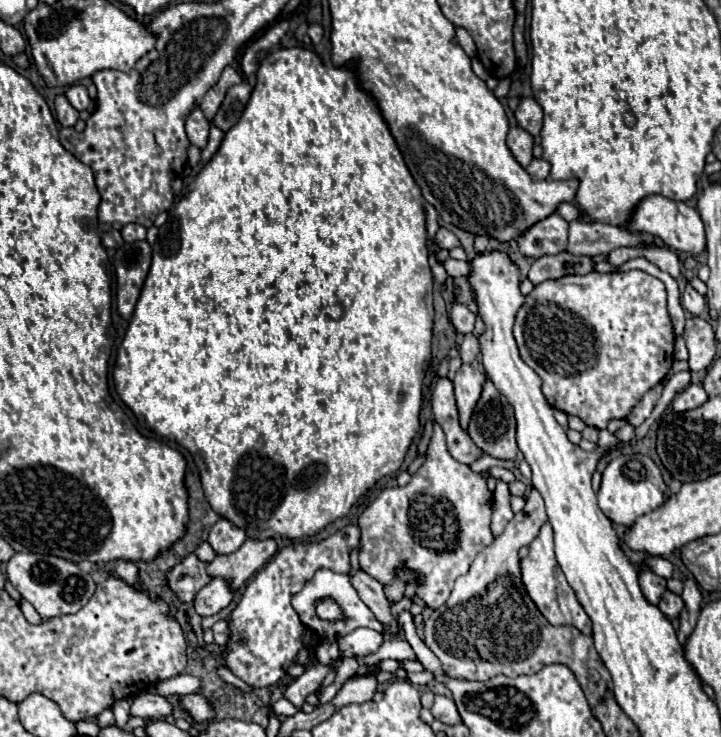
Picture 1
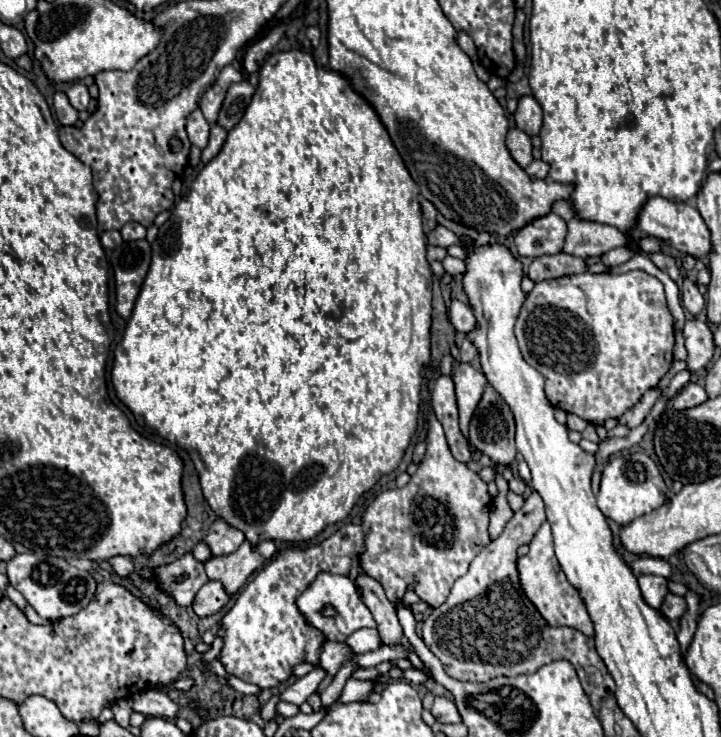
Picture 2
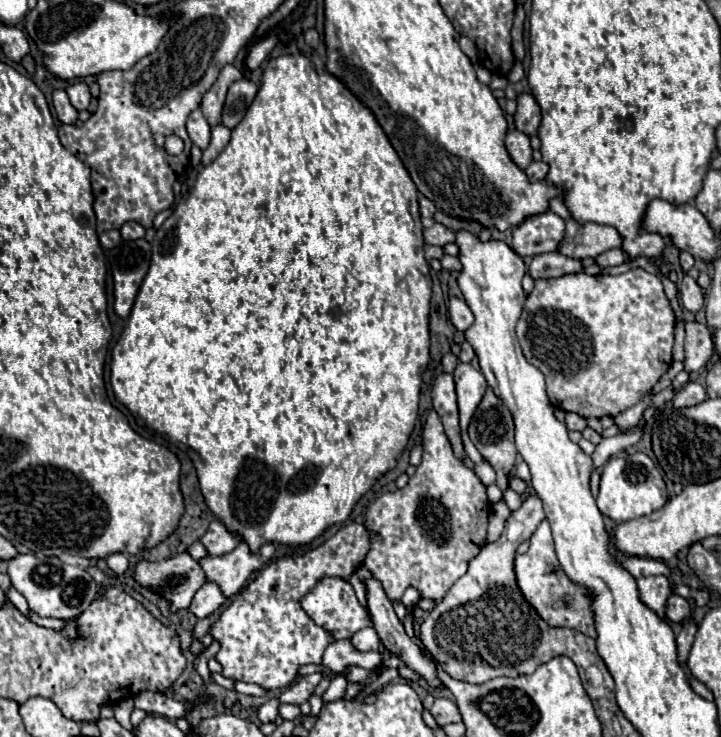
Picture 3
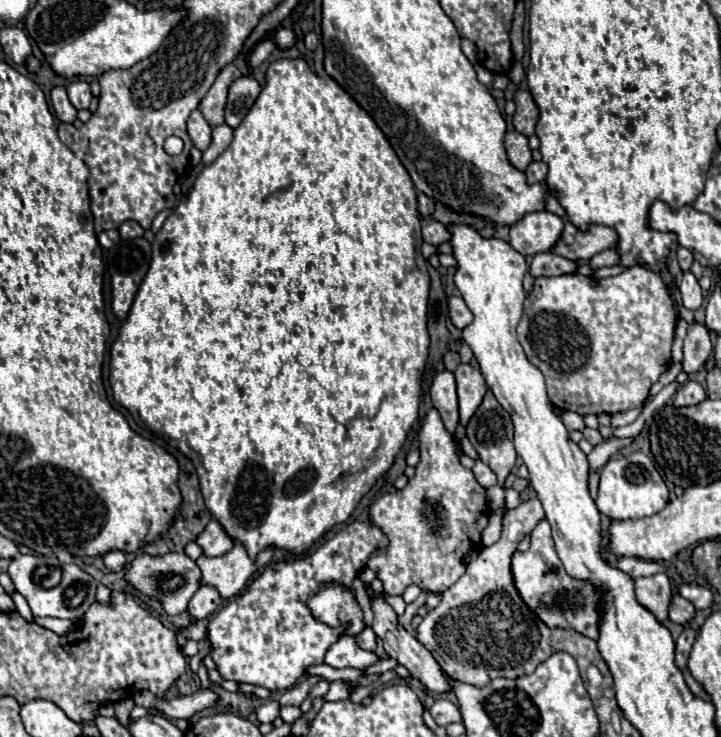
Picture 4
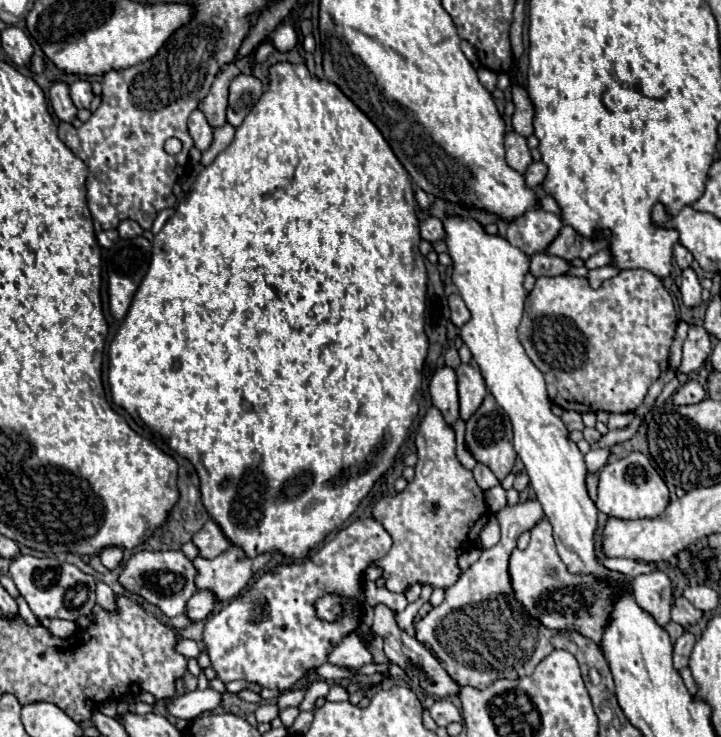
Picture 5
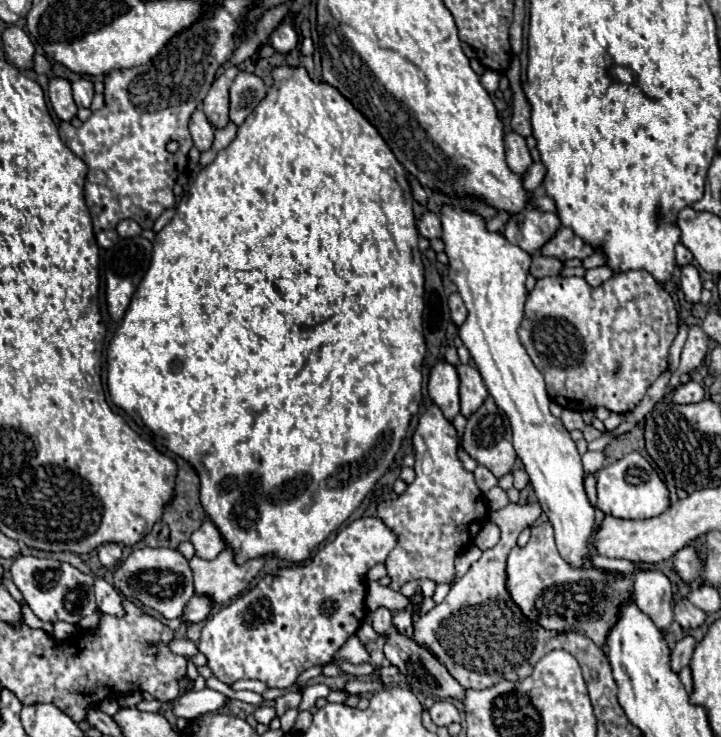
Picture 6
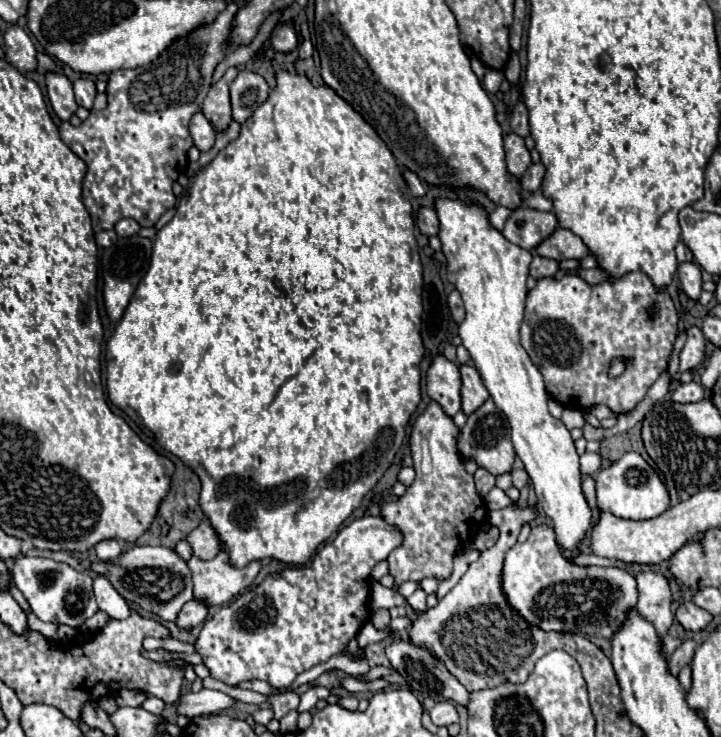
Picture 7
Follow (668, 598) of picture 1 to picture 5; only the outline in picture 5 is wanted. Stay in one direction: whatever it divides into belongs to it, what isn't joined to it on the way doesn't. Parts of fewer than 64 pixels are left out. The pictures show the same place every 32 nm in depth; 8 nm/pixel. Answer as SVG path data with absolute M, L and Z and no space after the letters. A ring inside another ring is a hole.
M682 596L674 598L672 622L678 622L678 624L682 624L686 628L688 624L696 624L700 620L700 616L702 616L702 612L696 610L686 598L682 598Z

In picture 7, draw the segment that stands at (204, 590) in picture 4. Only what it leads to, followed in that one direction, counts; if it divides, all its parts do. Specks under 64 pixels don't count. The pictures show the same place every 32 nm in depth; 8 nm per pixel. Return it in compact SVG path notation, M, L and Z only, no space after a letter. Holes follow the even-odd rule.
M192 598L188 604L184 604L180 616L178 616L178 626L184 630L190 630L192 626L198 626L200 622L204 622L208 616L208 604L204 600Z

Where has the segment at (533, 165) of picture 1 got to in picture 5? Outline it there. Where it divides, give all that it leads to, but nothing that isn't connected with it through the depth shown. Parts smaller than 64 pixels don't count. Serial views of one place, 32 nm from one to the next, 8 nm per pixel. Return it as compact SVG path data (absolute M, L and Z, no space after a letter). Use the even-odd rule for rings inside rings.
M532 162L530 166L528 166L528 170L524 172L524 176L526 176L526 184L528 186L538 186L538 184L542 184L544 182L544 178L546 178L546 164L544 162Z

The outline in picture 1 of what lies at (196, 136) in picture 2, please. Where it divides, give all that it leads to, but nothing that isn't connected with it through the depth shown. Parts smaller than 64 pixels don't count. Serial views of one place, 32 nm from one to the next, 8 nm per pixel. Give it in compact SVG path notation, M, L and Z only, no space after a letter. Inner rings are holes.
M194 108L192 114L190 114L188 120L186 120L188 140L190 140L194 146L204 148L206 142L208 142L208 130L210 130L210 122L204 118L204 114L202 114L200 108Z

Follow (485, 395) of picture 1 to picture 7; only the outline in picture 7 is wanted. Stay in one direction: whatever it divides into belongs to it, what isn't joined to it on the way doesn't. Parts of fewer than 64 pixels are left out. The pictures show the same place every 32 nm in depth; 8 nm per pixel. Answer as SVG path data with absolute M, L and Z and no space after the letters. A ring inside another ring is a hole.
M488 398L476 412L472 412L468 416L468 422L462 428L460 438L458 438L458 450L466 458L472 458L476 464L484 466L494 476L500 476L500 474L506 474L512 470L516 454L514 454L514 448L510 442L510 424L508 424L504 412L496 408L492 398Z

